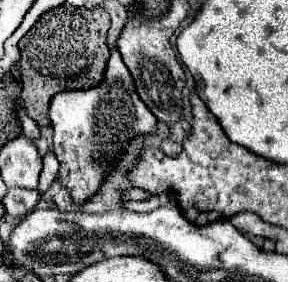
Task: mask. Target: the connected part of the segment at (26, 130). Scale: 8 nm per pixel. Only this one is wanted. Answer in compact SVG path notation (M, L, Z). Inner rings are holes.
M20 107L18 117L20 117L20 121L22 121L22 133L24 133L26 137L30 137L30 139L38 139L38 137L40 137L40 127L26 115L24 107Z

